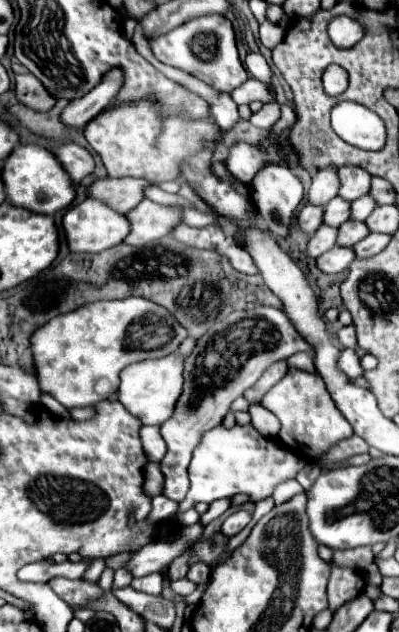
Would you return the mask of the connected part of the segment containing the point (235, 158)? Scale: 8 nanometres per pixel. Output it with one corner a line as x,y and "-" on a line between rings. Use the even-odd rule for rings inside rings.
289,105
281,107
281,117
269,131
269,137
261,141
261,145
237,143
229,149
225,165
229,173
239,179
243,185
251,185
253,177
269,163
283,165
285,153
281,149
281,135
295,123
295,113

